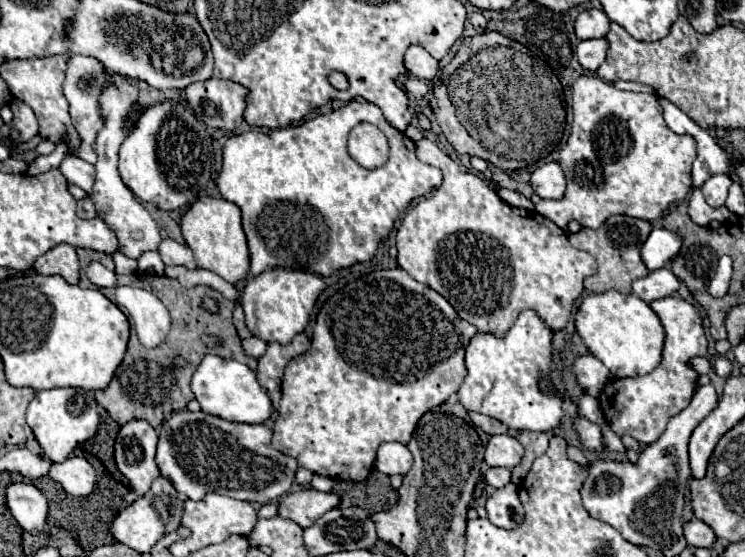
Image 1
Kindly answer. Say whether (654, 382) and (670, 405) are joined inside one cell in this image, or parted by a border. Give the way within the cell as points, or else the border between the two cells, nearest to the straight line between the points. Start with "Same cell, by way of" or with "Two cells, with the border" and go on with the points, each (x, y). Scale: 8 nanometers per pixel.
Same cell, by way of (660, 395)

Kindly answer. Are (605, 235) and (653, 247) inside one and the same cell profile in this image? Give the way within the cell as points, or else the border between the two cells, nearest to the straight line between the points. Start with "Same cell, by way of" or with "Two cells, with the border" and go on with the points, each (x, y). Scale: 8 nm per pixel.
Two cells, with the border (649, 271), (642, 260), (641, 249), (653, 228)

